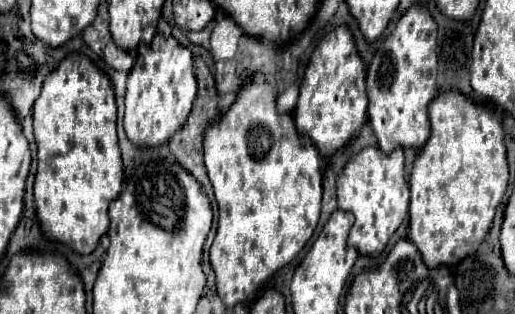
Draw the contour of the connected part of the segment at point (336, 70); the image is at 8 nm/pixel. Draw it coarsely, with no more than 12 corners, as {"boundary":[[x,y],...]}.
{"boundary":[[338,26],[310,58],[294,110],[332,158],[368,122],[364,62]]}

